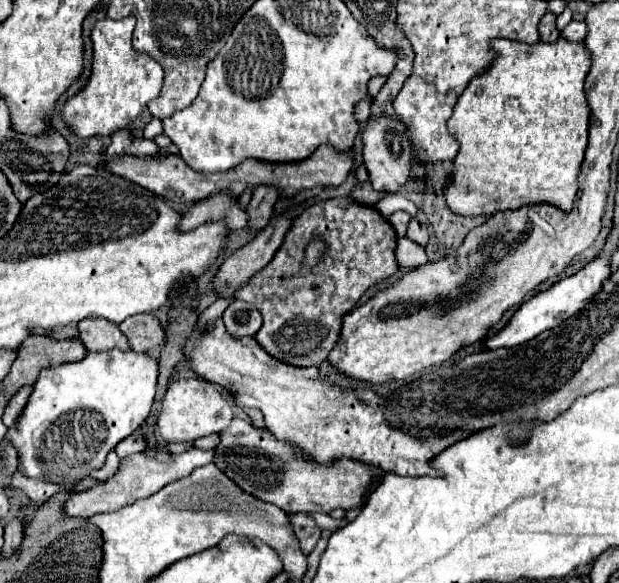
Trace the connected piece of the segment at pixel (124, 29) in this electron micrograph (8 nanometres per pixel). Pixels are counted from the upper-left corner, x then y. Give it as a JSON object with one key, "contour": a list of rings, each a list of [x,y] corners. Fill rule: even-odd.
{"contour":[[[135,17],[123,19],[101,19],[95,23],[93,39],[93,71],[87,87],[71,97],[63,111],[63,121],[69,123],[73,133],[79,137],[107,137],[115,131],[125,129],[151,99],[161,93],[163,87],[163,67],[147,53],[137,53],[133,49],[133,29]]]}

